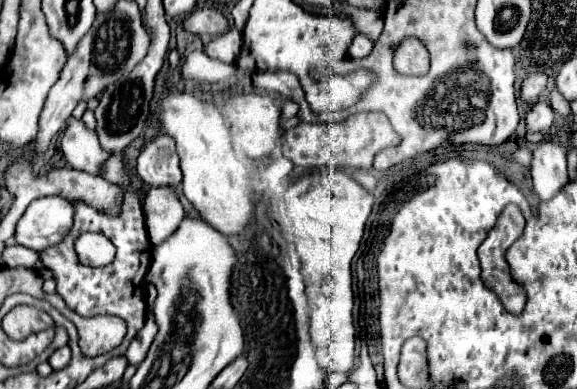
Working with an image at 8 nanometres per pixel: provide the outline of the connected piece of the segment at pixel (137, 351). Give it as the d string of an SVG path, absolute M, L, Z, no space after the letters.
M147 316L145 326L143 326L141 332L133 338L133 342L129 344L129 348L127 348L127 352L125 352L125 358L127 358L127 364L129 364L129 366L137 366L137 364L143 362L143 358L145 358L145 354L147 354L151 342L153 342L153 338L155 338L155 334L157 334L157 326L155 326L153 318Z

